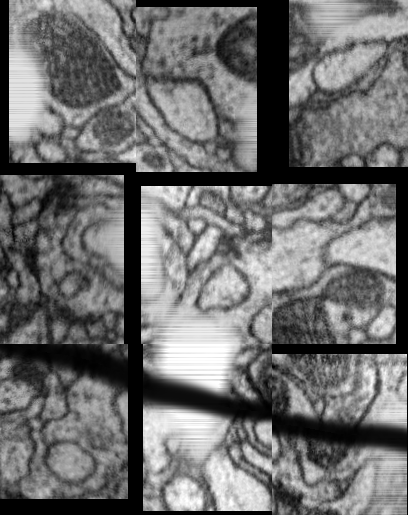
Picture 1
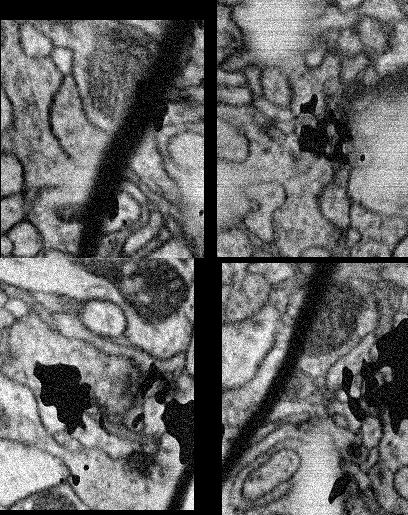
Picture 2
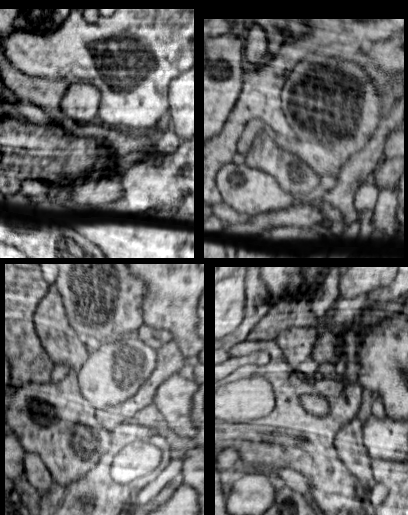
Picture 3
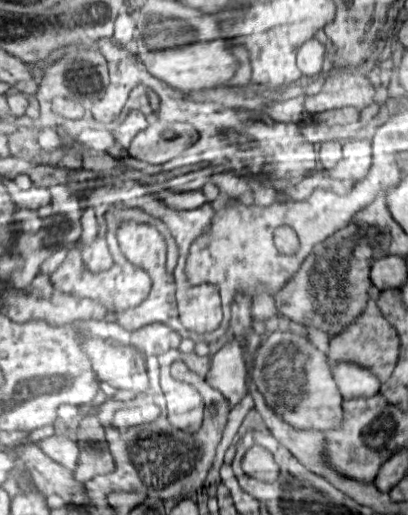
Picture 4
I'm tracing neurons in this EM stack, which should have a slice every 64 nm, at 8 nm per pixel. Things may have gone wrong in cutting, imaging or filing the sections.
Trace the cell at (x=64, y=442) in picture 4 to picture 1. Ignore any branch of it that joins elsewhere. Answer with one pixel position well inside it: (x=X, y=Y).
(x=12, y=394)

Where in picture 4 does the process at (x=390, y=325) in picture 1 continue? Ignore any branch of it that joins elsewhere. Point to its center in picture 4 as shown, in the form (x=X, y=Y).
(x=391, y=273)

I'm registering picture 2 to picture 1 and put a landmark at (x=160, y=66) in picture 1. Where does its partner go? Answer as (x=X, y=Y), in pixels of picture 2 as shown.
(x=252, y=316)

